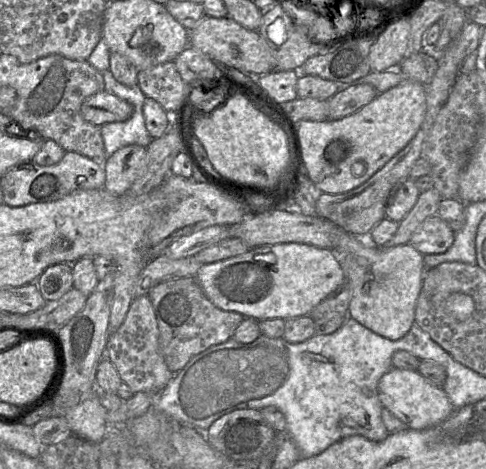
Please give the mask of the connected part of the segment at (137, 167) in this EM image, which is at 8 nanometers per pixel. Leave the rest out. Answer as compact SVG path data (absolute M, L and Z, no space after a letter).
M133 144L124 146L105 161L104 188L114 196L128 193L132 184L145 172L147 166L147 147Z

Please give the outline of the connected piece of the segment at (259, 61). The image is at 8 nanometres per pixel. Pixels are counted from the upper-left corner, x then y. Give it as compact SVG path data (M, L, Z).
M204 16L198 26L189 31L189 45L210 57L218 65L230 66L242 73L264 75L275 70L275 60L258 31L246 29L228 16Z

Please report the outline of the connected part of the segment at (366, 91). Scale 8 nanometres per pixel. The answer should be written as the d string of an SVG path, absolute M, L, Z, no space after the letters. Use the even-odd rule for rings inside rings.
M370 84L351 85L328 100L328 119L339 120L372 102L379 93Z

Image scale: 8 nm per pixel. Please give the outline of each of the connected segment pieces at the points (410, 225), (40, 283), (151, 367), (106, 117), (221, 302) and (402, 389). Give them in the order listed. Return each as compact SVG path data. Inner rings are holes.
M435 187L421 192L414 207L407 216L399 222L399 228L394 237L384 246L378 247L390 248L409 243L410 238L421 223L427 217L437 214L441 200L442 197Z
M72 264L49 266L38 277L36 285L47 302L61 298L73 288Z
M148 295L132 300L123 323L108 336L105 357L113 363L133 394L159 393L171 381L174 374L167 367L160 350L157 319Z
M106 91L86 98L80 110L84 120L97 126L126 121L132 116L133 111L130 103Z
M282 243L251 248L246 253L222 261L204 264L196 278L210 301L225 311L238 312L257 321L280 318L289 320L309 315L345 280L345 272L336 253L304 243Z
M393 367L380 379L378 396L383 408L391 412L409 429L417 431L443 423L455 411L445 391L429 383L417 371Z

